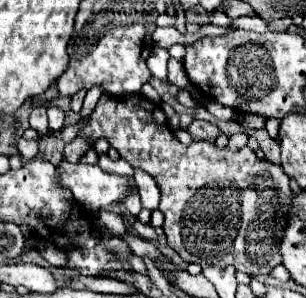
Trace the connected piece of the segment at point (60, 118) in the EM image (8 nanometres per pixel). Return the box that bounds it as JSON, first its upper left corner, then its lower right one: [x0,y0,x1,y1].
[48,107,66,131]

